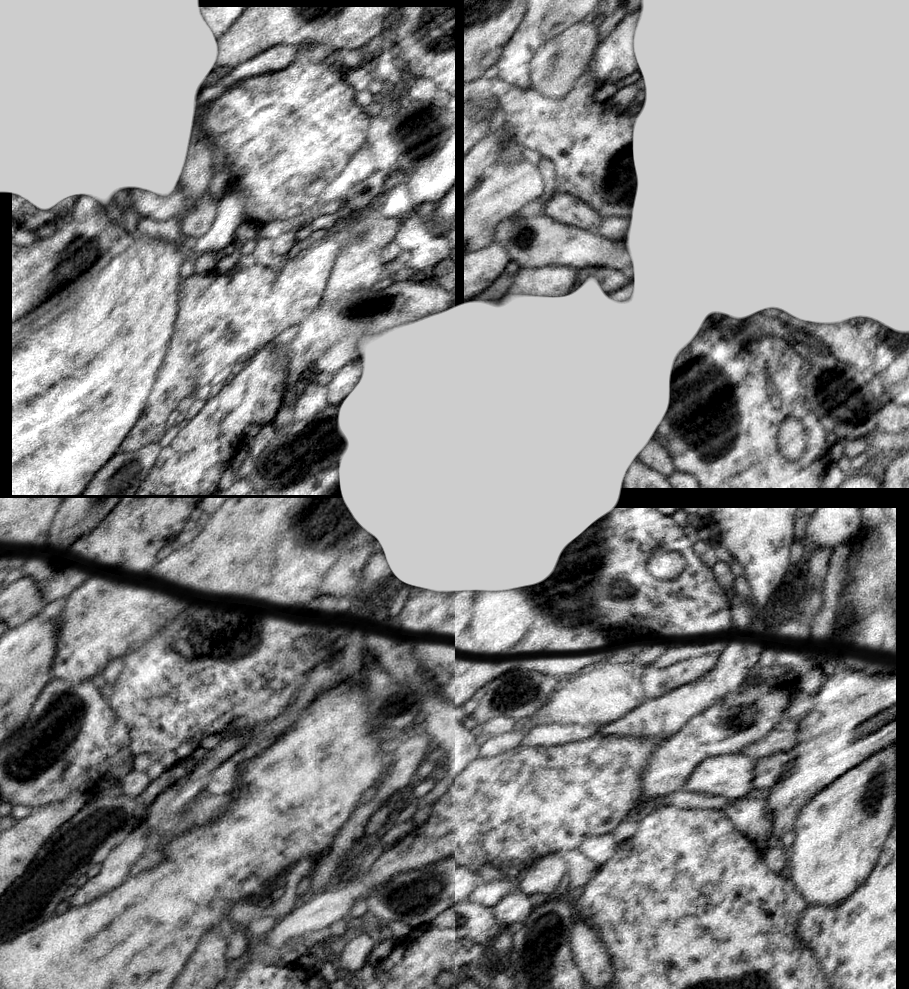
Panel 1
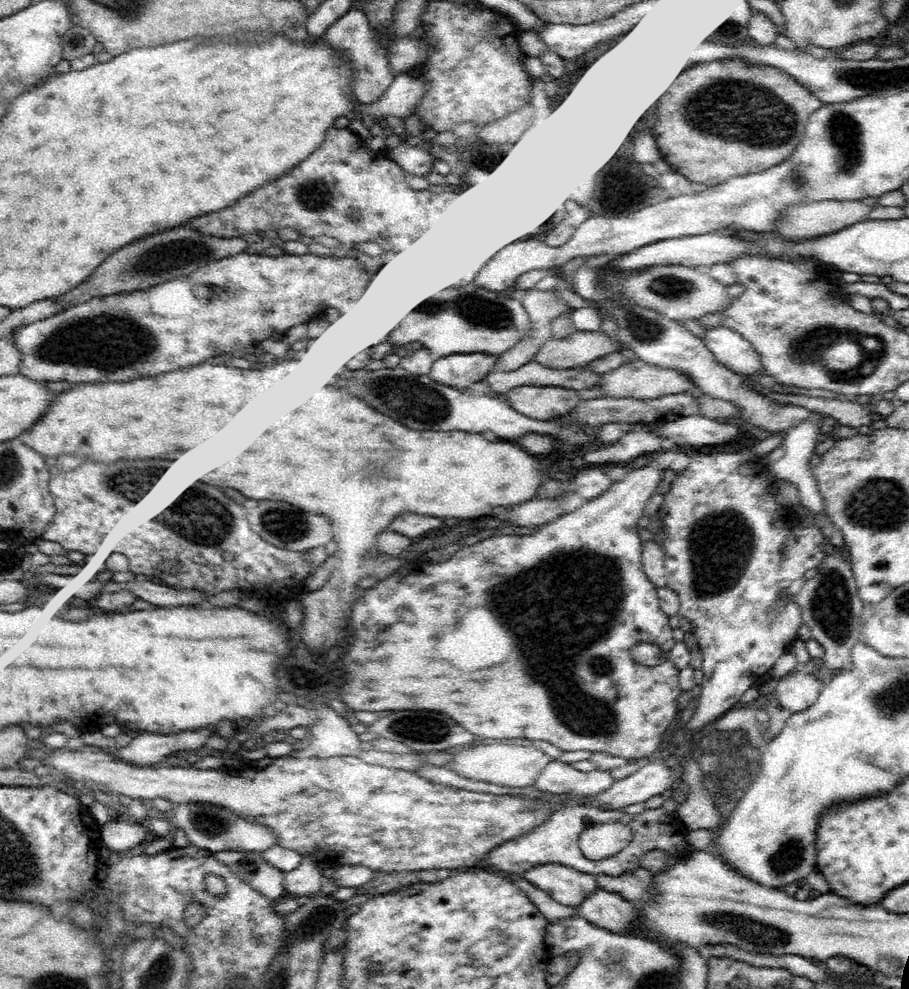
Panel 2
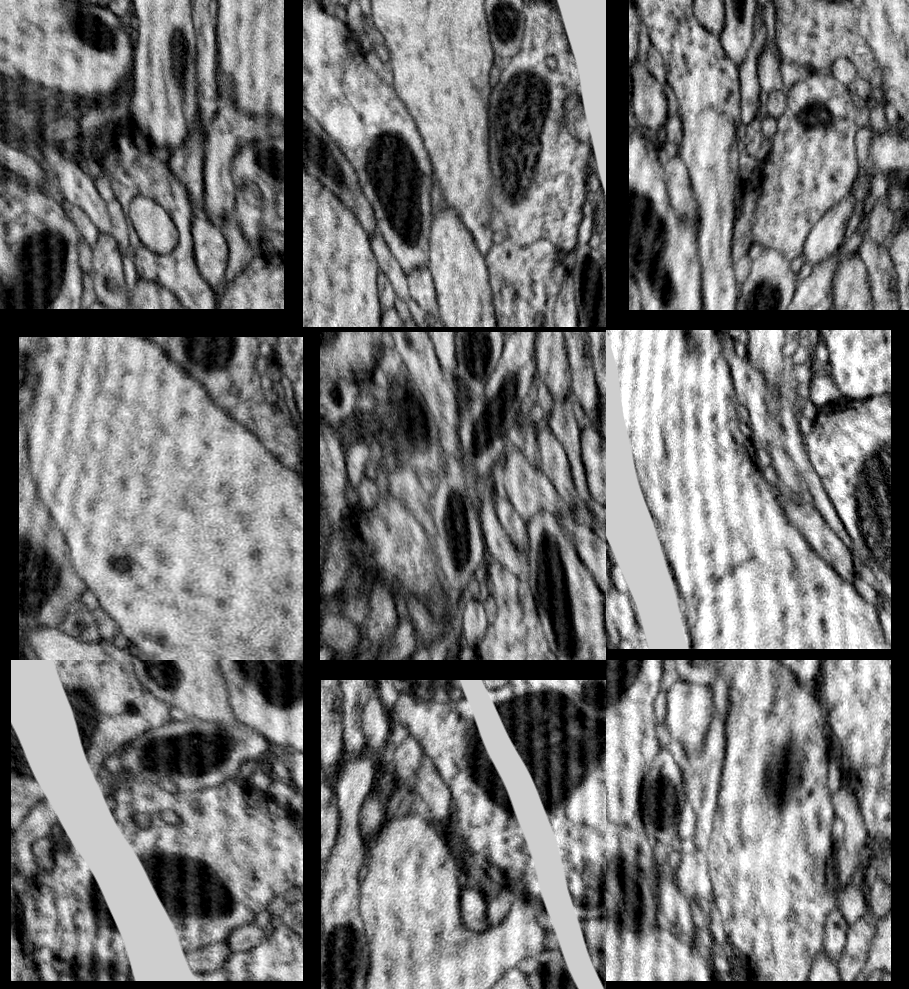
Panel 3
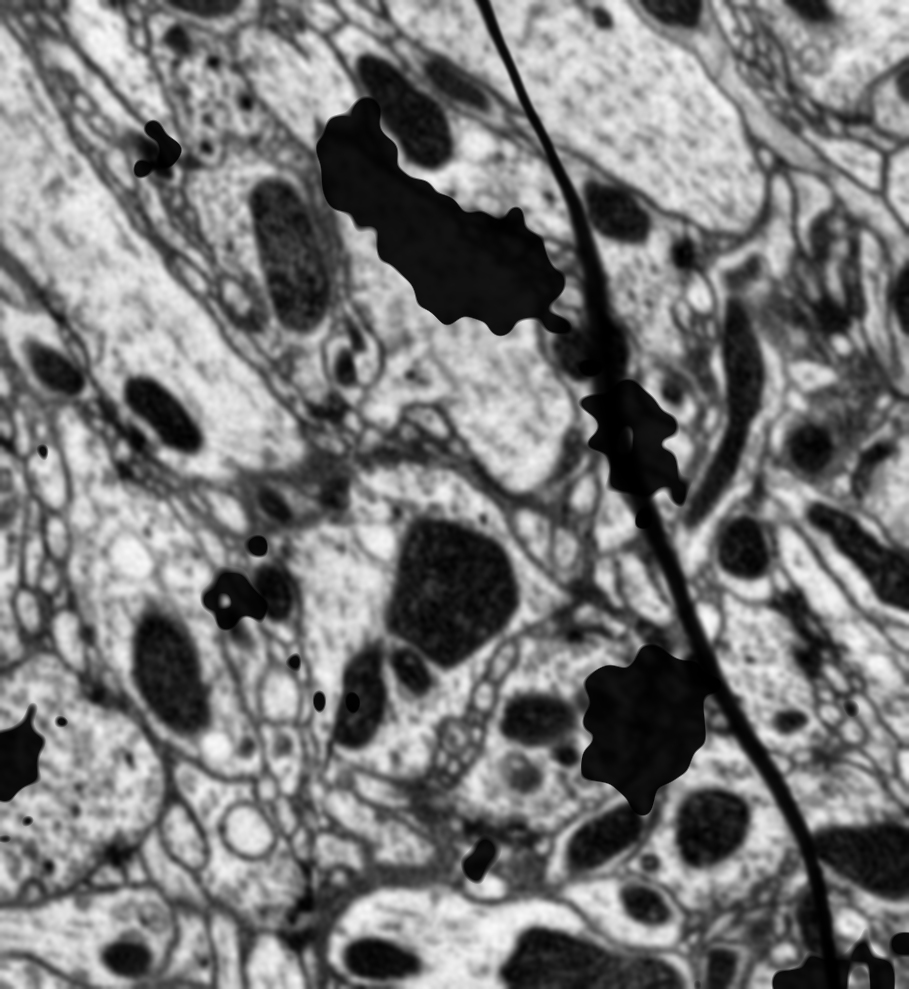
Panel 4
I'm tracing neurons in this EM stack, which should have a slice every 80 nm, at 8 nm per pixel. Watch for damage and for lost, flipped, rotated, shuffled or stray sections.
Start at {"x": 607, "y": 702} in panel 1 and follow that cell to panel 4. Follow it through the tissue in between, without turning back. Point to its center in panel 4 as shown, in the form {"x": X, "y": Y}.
{"x": 279, "y": 699}

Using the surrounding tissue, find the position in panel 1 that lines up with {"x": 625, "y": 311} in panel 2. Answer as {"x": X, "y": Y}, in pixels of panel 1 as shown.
{"x": 488, "y": 220}

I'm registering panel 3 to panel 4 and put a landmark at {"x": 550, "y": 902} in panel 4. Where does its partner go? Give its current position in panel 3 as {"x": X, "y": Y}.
{"x": 255, "y": 726}

